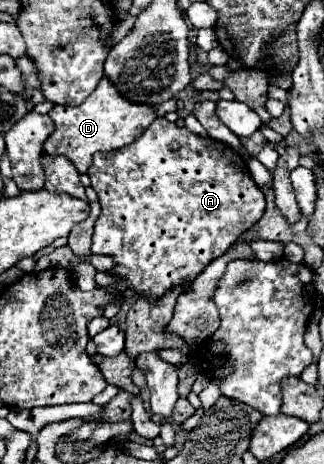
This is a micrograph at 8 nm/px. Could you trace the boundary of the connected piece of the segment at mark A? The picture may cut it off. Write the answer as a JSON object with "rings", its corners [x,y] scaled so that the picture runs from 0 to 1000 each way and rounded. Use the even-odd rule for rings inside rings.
{"rings":[[[481,254],[407,310],[377,315],[346,328],[290,332],[284,353],[272,362],[272,379],[284,388],[284,405],[302,414],[302,431],[315,444],[315,461],[290,483],[284,543],[290,547],[346,547],[358,560],[358,578],[346,591],[383,595],[395,603],[395,616],[432,634],[506,634],[512,625],[525,625],[525,616],[543,616],[549,608],[562,608],[562,599],[605,599],[636,578],[636,565],[685,552],[747,500],[759,500],[772,487],[784,487],[809,470],[815,448],[821,448],[815,418],[809,418],[809,409],[796,409],[796,401],[784,401],[784,388],[772,384],[772,371],[759,366],[759,349],[747,345],[747,336],[735,336],[716,319],[691,319],[685,310],[673,310],[648,297],[623,297],[623,293],[580,284],[574,276],[549,276],[537,263],[519,263],[512,254]],[[531,306],[549,310],[543,323],[531,323]]]}

